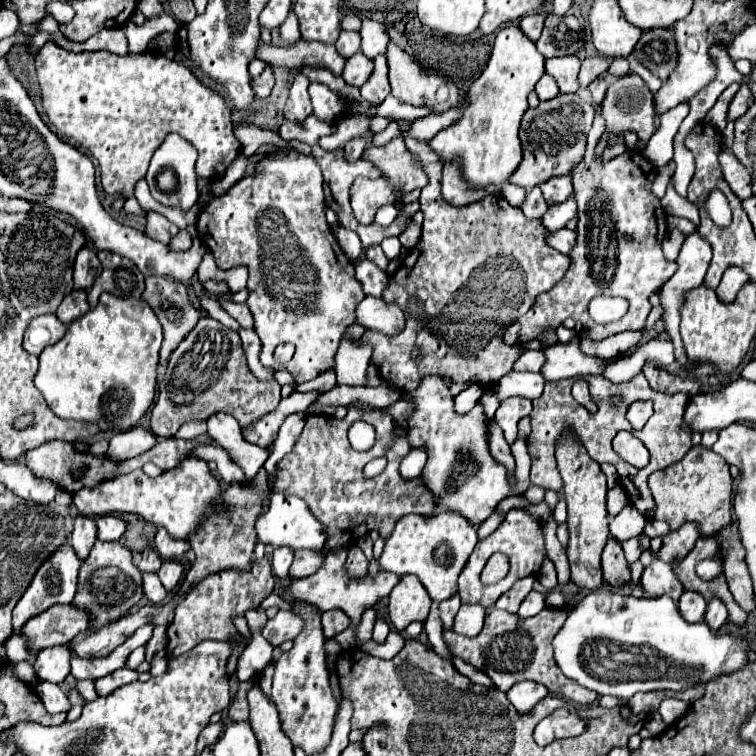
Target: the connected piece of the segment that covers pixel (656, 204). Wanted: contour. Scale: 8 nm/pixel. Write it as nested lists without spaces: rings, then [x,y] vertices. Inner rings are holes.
[[[600,138],[594,162],[588,168],[584,162],[580,162],[572,170],[572,182],[578,200],[578,242],[568,254],[572,264],[566,276],[552,290],[542,292],[536,298],[532,308],[520,318],[520,325],[514,323],[507,328],[503,336],[507,345],[528,342],[546,330],[556,330],[566,318],[576,322],[576,332],[580,338],[592,340],[602,340],[624,330],[640,330],[652,310],[648,302],[650,294],[658,292],[666,278],[670,278],[676,270],[676,262],[668,262],[660,248],[668,226],[660,198],[656,198],[652,192],[656,178],[654,164],[634,152],[616,156],[602,164],[598,156],[604,150],[604,144],[606,140]],[[624,234],[632,234],[632,242],[626,242]],[[598,294],[626,298],[630,302],[626,316],[610,324],[592,322],[588,316],[588,304]]]

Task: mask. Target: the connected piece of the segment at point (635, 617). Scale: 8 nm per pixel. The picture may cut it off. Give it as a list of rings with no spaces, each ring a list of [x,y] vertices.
[[[594,590],[568,614],[564,626],[554,636],[554,658],[560,670],[576,680],[580,686],[598,692],[600,696],[610,694],[620,700],[628,700],[638,692],[652,690],[686,690],[698,684],[706,684],[720,676],[734,674],[748,664],[750,642],[746,636],[734,636],[730,632],[710,630],[706,620],[688,622],[672,602],[668,594],[658,598],[634,598],[610,590]]]

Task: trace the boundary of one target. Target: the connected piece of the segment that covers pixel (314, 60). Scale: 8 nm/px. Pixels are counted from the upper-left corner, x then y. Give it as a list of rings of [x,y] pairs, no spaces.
[[[296,42],[288,48],[278,48],[272,44],[264,44],[258,48],[258,58],[268,62],[270,66],[284,66],[284,68],[302,68],[302,66],[324,66],[334,76],[342,76],[346,58],[342,58],[334,46],[326,46],[320,42]]]

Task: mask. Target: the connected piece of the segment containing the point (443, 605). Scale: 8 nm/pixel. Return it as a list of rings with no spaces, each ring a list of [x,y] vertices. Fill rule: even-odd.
[[[454,592],[448,600],[440,602],[438,610],[440,610],[440,618],[442,618],[444,628],[452,628],[452,620],[454,620],[458,608],[460,608],[460,596],[458,596],[458,592]]]

